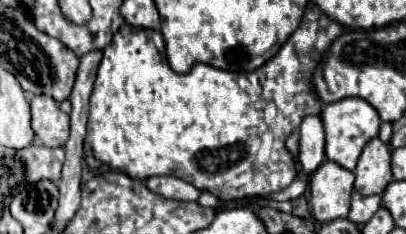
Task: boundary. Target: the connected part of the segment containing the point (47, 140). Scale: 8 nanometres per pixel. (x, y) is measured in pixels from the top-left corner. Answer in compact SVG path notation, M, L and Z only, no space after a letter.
M34 96L32 102L32 128L36 142L48 148L64 146L70 132L70 118L58 108L58 102L50 96Z

